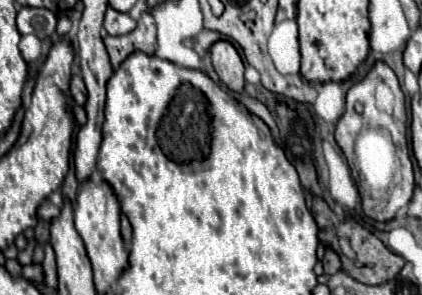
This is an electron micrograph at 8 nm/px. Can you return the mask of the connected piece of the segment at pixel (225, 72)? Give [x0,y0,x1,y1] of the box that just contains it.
[211,41,245,91]

